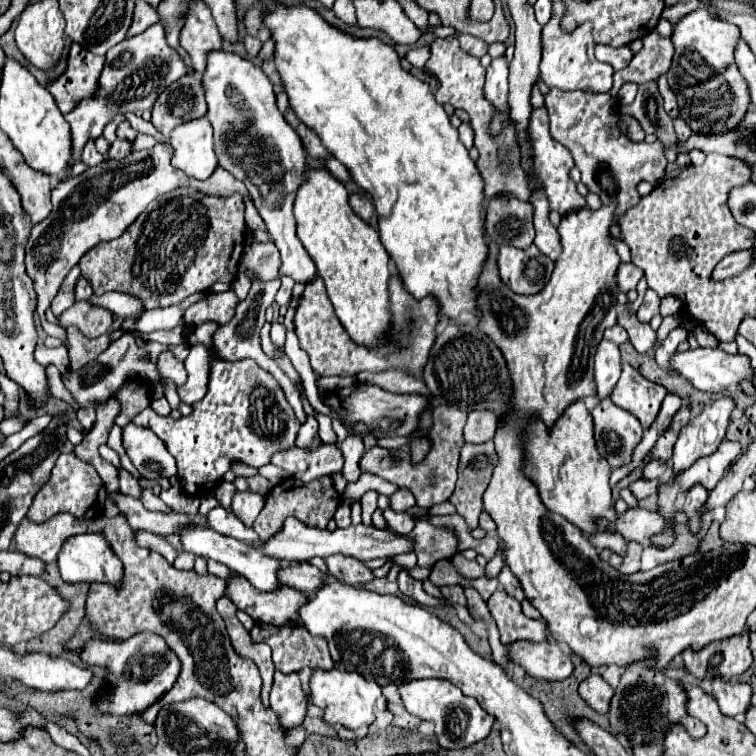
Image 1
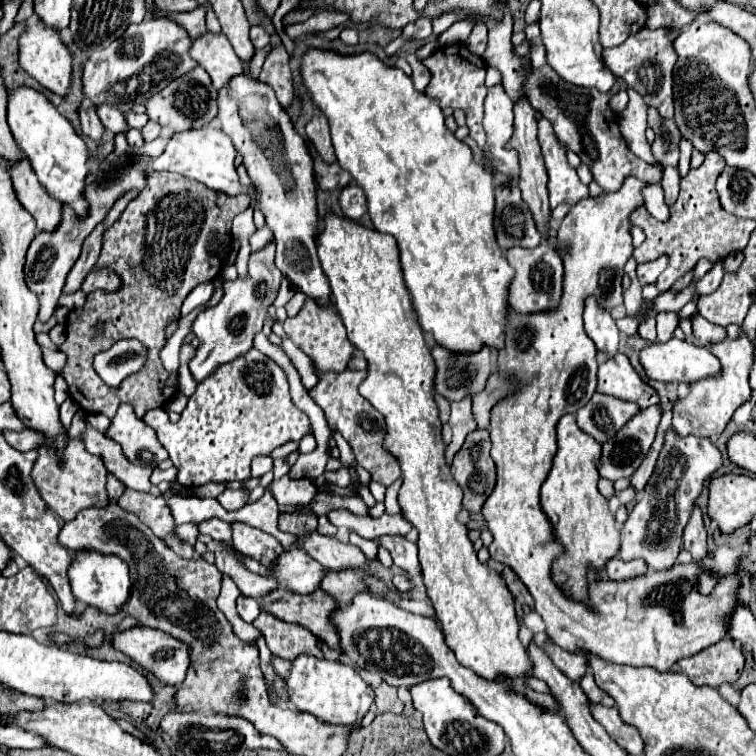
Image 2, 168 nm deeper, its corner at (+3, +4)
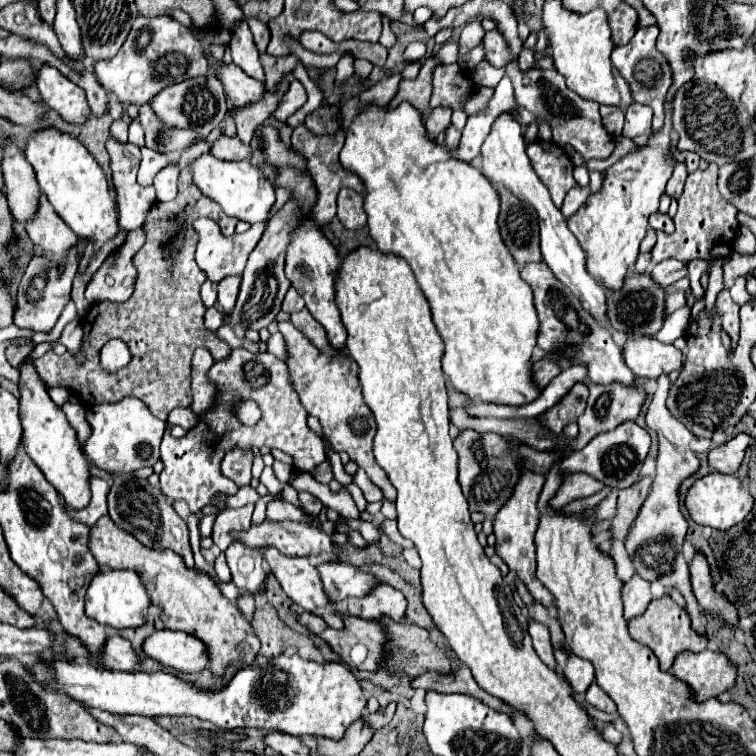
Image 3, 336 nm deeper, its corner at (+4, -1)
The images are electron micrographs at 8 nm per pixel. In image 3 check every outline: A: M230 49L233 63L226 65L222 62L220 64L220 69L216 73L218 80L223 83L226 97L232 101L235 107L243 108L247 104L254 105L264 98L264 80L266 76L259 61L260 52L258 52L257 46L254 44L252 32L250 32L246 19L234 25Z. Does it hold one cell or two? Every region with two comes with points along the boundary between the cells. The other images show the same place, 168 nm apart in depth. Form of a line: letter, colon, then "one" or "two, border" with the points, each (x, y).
A: two, border (232, 64), (236, 64), (254, 79), (263, 83)

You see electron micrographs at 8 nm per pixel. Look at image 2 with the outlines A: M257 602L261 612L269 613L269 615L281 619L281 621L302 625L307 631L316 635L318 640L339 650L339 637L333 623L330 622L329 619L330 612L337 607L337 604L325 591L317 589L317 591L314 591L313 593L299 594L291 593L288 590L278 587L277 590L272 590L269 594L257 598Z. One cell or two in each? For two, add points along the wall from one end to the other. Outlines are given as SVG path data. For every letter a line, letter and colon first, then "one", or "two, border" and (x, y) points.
A: one

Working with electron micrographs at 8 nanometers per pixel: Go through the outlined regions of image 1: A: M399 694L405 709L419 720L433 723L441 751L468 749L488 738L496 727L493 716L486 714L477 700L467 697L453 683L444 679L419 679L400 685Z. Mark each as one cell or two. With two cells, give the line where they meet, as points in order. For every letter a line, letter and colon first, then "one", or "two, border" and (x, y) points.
A: one

